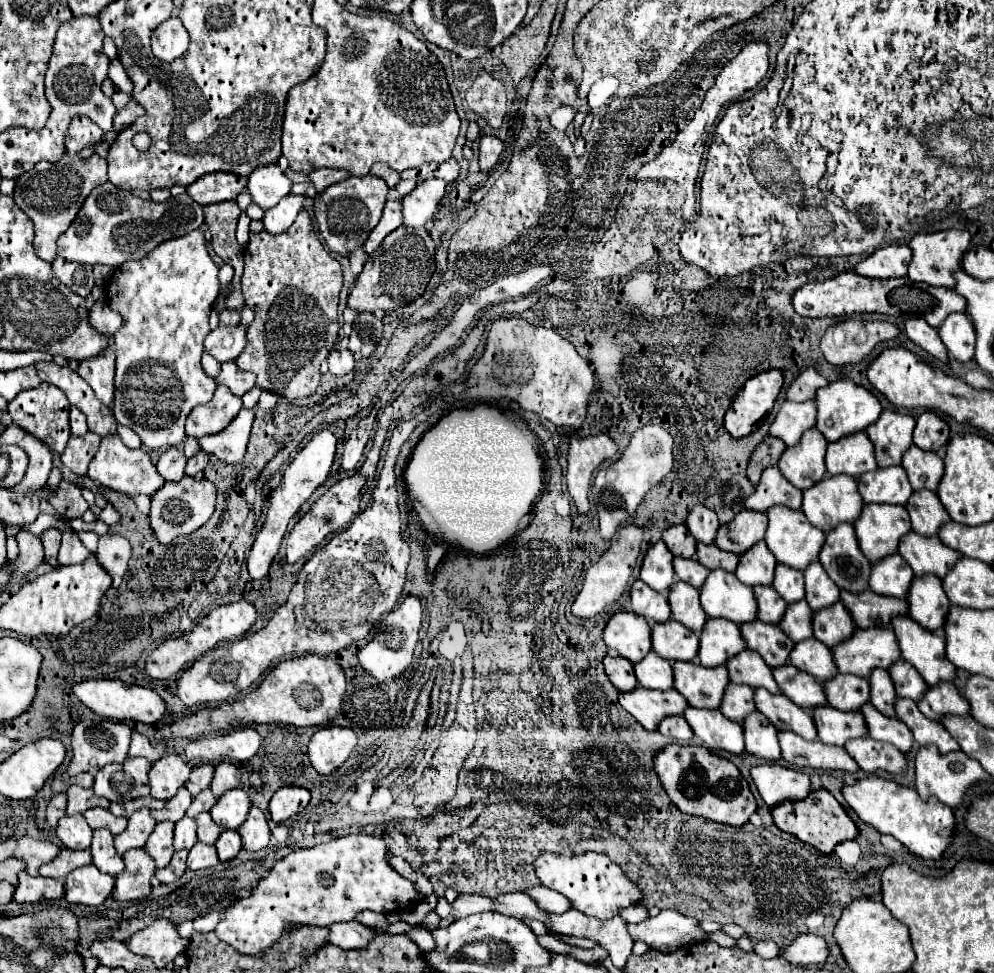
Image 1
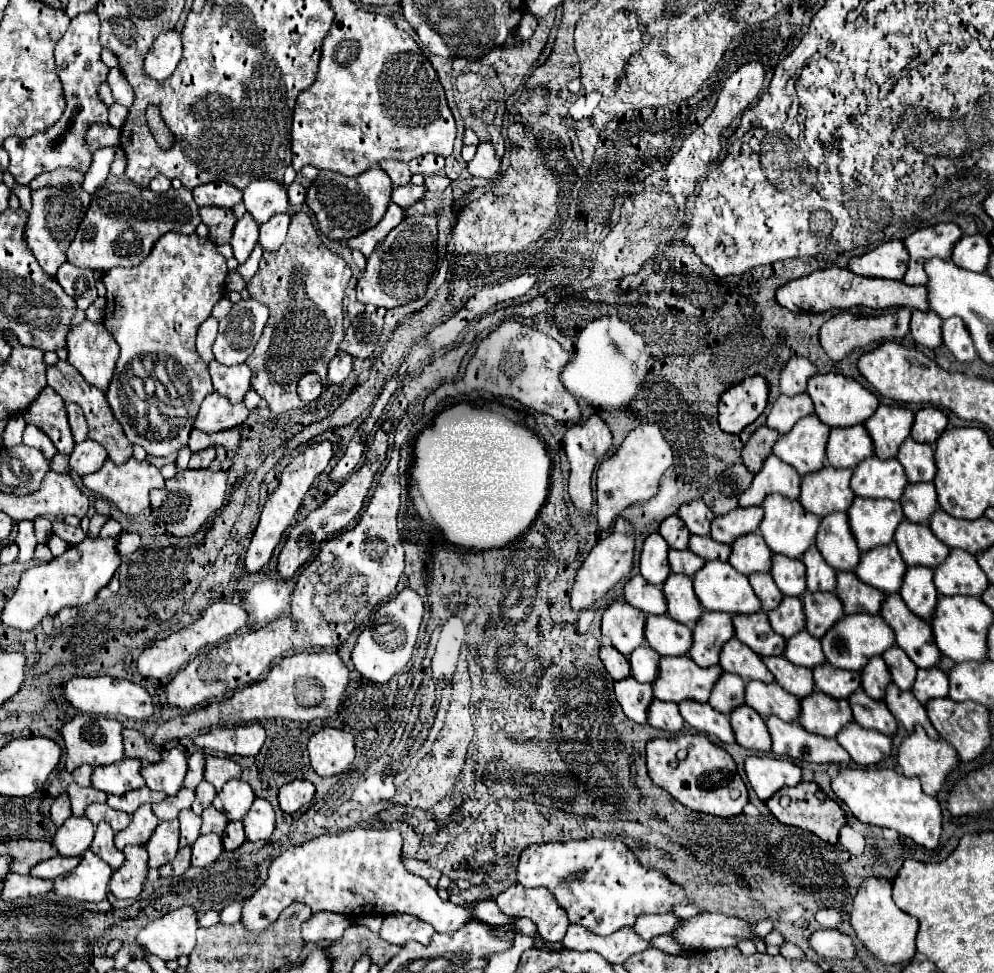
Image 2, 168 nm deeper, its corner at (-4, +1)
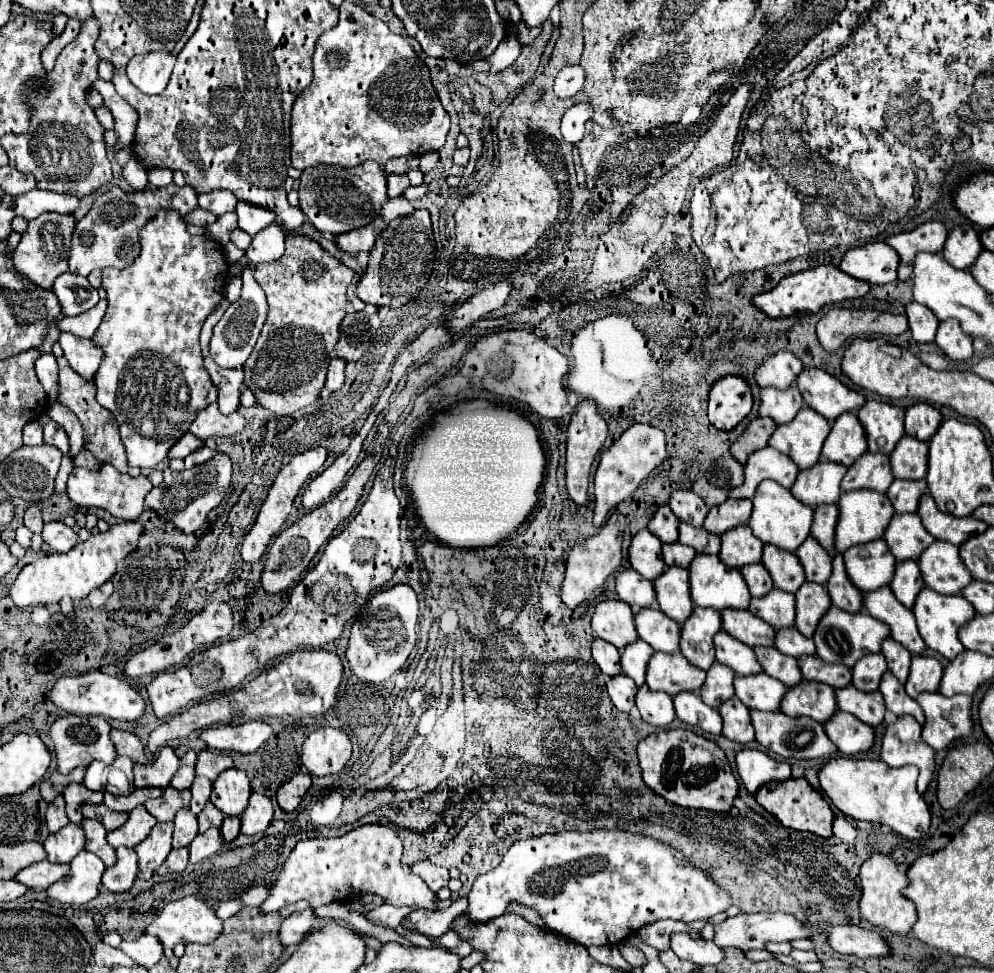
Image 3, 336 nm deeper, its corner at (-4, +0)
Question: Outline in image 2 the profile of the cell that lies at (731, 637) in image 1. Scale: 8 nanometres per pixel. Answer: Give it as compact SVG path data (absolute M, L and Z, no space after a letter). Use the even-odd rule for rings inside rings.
M704 612L694 628L694 642L690 656L698 666L718 664L722 646L734 636L732 616L724 612Z

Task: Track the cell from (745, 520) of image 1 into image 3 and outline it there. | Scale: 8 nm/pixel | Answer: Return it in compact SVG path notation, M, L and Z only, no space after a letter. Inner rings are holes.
M726 499L722 505L716 505L708 511L704 519L704 529L716 535L722 535L724 531L748 523L748 515L752 513L752 501L750 499Z

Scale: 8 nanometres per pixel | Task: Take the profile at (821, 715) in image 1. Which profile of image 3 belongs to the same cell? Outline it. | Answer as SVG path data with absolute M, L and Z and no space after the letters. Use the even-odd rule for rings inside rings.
M800 681L786 691L780 703L780 711L786 711L786 715L806 715L818 723L824 723L836 711L836 697L832 687L826 683Z

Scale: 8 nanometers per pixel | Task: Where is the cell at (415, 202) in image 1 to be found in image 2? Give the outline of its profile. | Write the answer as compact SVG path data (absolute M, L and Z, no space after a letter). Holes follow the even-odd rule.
M408 184L408 186L400 186L400 188L394 188L392 192L392 200L400 206L400 208L410 208L414 202L420 202L422 196L426 194L426 186L414 186L414 184Z

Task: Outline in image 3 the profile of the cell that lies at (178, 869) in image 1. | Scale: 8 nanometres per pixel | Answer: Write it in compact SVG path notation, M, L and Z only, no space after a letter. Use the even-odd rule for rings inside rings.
M180 847L180 849L172 849L168 859L166 859L166 867L170 871L184 871L188 865L188 849Z

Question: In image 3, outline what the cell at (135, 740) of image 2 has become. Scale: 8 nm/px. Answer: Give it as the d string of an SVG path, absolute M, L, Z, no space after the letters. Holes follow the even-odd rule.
M112 729L110 731L110 739L112 739L118 755L126 755L134 763L148 763L148 755L144 751L144 745L140 743L140 739L134 733Z

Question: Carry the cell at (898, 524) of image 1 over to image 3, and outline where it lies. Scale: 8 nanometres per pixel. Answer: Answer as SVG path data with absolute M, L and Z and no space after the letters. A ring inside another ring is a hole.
M856 489L856 491L848 491L848 493L842 493L840 499L838 499L838 523L836 523L836 551L838 553L844 553L848 547L852 545L860 545L860 543L868 543L872 539L880 539L894 515L894 509L892 509L892 503L890 499L884 495L884 493L878 493L878 491L870 491L870 489Z

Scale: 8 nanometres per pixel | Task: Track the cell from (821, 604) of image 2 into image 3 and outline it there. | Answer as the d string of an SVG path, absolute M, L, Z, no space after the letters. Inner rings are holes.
M804 581L796 591L796 619L794 625L804 637L812 637L816 623L822 619L824 611L830 607L828 591L820 583Z

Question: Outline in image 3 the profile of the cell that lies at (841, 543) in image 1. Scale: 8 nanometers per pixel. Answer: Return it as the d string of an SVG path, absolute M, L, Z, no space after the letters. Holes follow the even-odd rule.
M834 503L818 505L814 509L814 521L812 521L810 535L822 547L826 547L830 553L836 553L834 551L834 527L836 527L836 521L838 521L838 507Z

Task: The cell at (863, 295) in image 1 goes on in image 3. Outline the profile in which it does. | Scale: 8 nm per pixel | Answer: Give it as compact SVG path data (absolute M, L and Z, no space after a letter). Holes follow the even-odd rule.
M820 265L820 267L808 269L808 271L798 271L798 273L786 275L774 289L754 295L752 305L758 311L762 311L764 315L768 315L772 319L780 319L780 317L790 317L792 309L802 311L802 313L816 313L826 303L856 299L856 297L866 295L868 289L870 289L868 283L856 281L854 277L848 277L846 273L842 273L834 265Z

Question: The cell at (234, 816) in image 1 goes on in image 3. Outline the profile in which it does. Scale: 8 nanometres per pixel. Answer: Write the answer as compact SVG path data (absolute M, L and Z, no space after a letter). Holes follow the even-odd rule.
M232 767L222 771L218 779L212 783L210 801L224 815L242 815L250 797L250 781L244 771Z

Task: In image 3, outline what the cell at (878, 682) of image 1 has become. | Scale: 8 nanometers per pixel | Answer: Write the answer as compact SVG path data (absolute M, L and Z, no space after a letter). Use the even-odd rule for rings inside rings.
M882 653L864 655L864 659L856 661L852 667L852 685L860 691L876 691L880 683L880 675L886 671L886 659Z

